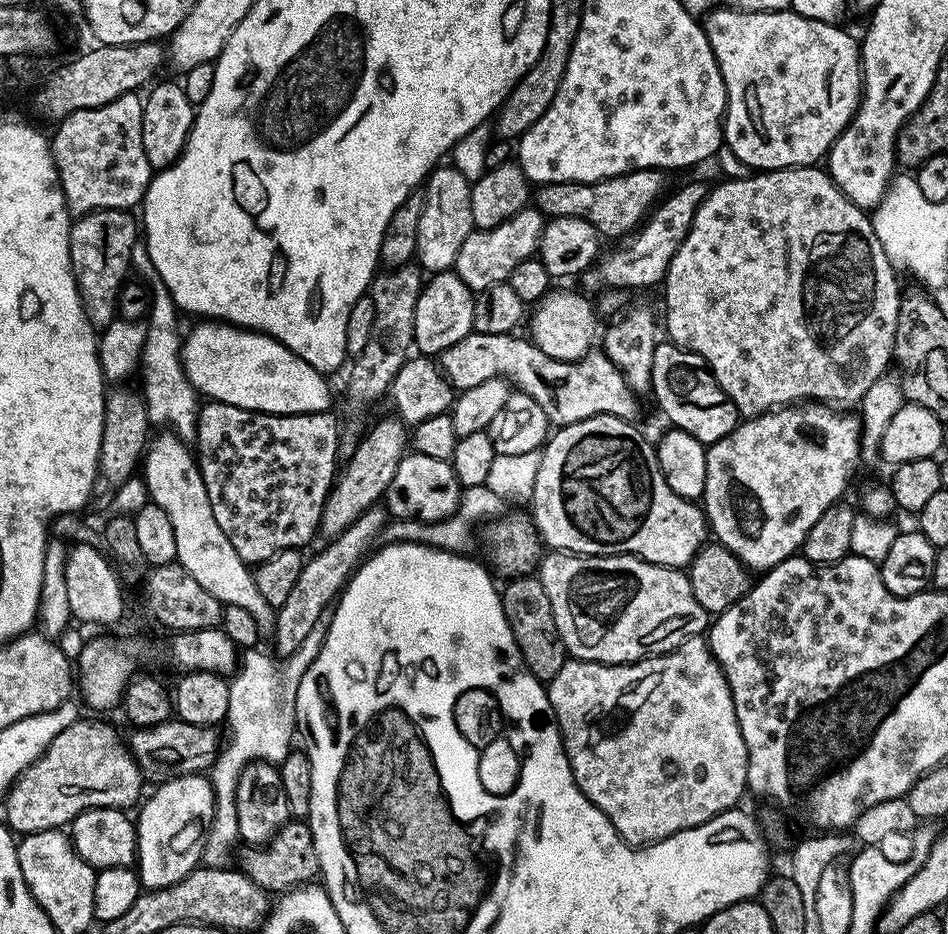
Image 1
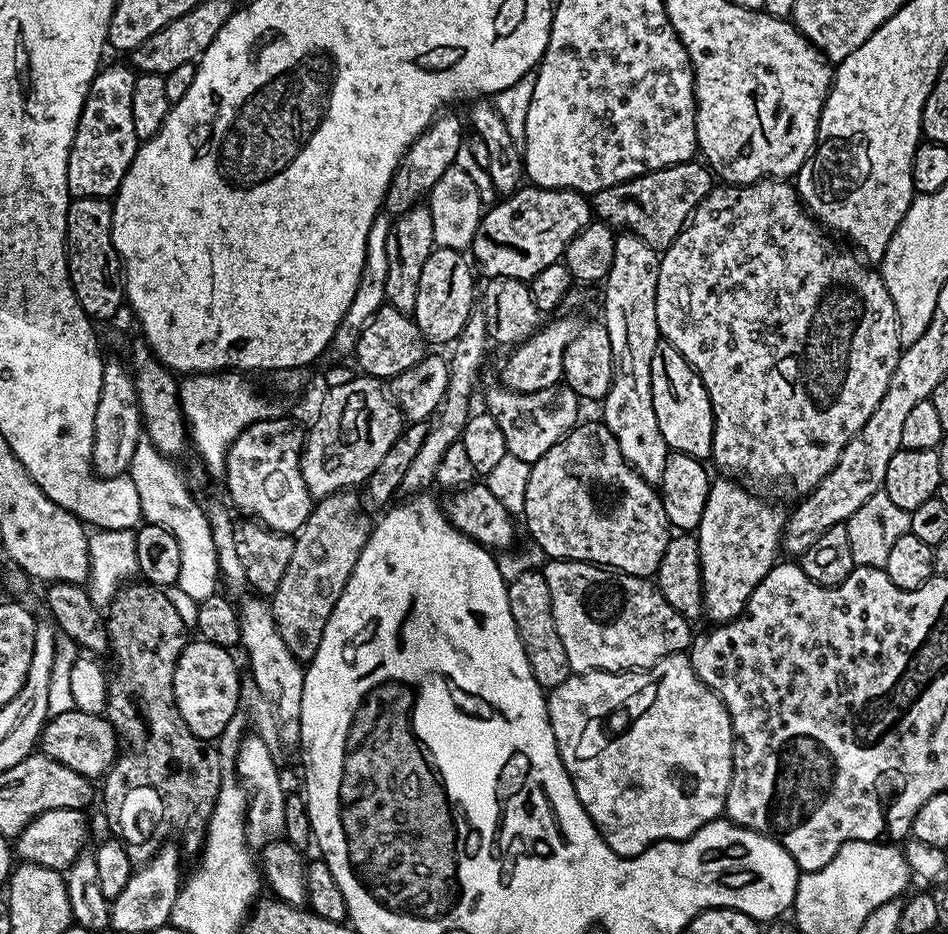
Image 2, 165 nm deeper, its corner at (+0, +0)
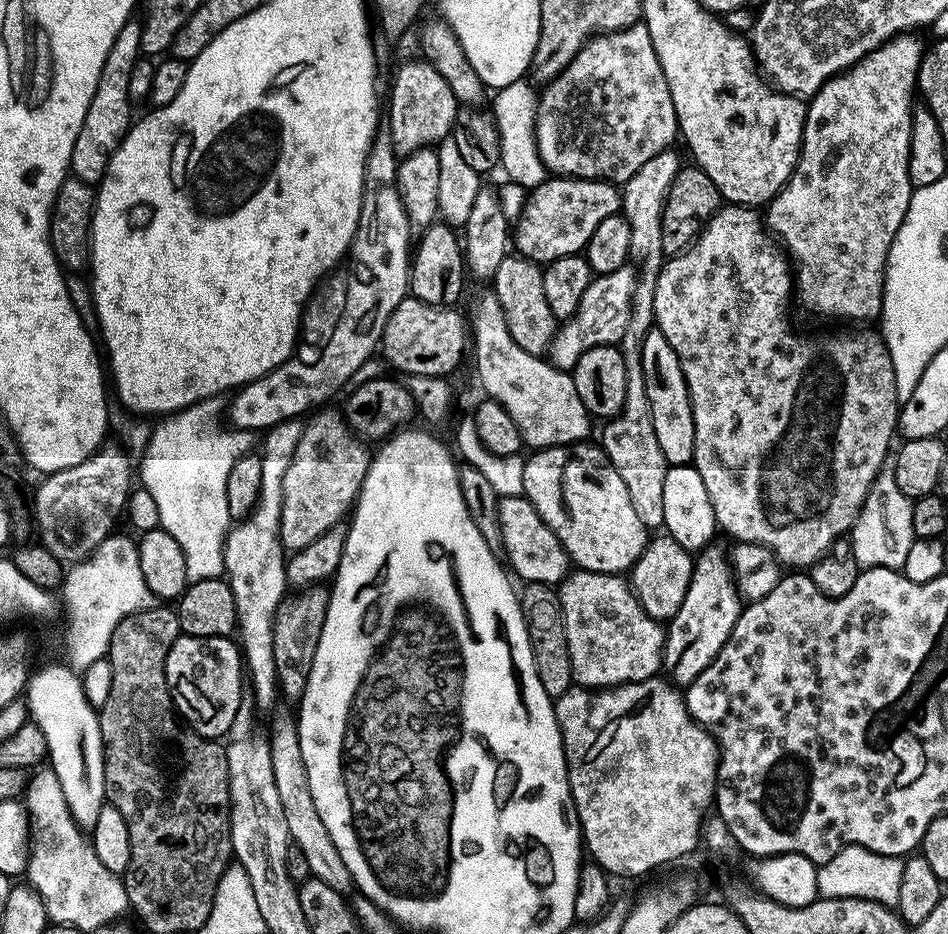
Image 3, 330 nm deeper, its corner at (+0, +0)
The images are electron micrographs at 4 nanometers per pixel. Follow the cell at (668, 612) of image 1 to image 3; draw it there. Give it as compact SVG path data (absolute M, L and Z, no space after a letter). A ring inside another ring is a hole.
M572 570L560 581L558 591L570 650L572 679L577 685L598 690L603 686L649 680L661 671L660 662L662 663L662 657L665 655L665 625L655 615L650 614L623 575Z

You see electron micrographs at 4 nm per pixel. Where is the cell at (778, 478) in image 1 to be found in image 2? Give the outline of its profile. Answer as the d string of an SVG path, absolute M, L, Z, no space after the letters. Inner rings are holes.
M732 478L713 479L708 488L706 506L696 529L699 546L700 582L704 585L704 607L712 622L727 622L736 619L751 598L752 591L766 578L766 574L777 563L776 552L781 551L781 536L787 517L778 516L768 504L752 496L745 485Z

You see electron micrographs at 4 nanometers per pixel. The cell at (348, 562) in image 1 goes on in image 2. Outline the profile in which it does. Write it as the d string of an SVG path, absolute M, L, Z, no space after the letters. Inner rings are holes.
M480 306L473 307L470 318L466 318L466 326L462 330L462 334L454 342L453 348L456 349L453 350L452 356L450 355L448 393L444 396L444 403L440 405L435 413L435 423L431 425L428 436L422 442L421 450L415 455L414 460L406 469L406 474L402 477L399 489L401 493L412 492L408 494L416 494L421 490L428 490L430 486L433 487L438 462L442 462L442 454L446 454L446 450L450 445L459 441L461 431L468 421L470 415L468 395L472 392L472 379L475 378L476 371L484 362L484 351L487 350L488 344L490 345L490 337L486 330L484 309Z

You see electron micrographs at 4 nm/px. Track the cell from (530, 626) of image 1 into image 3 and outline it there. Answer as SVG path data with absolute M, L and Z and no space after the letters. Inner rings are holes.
M531 582L523 585L519 593L520 609L524 615L524 625L530 638L530 646L534 654L534 666L538 674L538 682L542 682L542 690L550 697L566 694L573 687L572 663L570 662L570 650L566 638L566 626L564 615L560 605L560 593L550 584L533 584Z

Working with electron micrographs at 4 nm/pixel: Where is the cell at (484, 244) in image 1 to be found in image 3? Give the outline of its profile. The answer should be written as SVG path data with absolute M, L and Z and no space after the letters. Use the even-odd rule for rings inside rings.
M545 178L527 193L528 201L520 208L520 217L514 220L514 248L525 260L534 260L541 266L563 256L575 256L588 247L590 234L598 230L598 222L621 211L622 196L615 183L606 180L578 180L575 178Z

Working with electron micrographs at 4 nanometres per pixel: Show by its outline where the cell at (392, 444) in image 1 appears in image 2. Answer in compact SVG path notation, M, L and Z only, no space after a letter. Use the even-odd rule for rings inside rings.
M352 490L335 492L315 501L312 513L308 515L304 527L294 536L294 555L290 558L290 566L286 566L286 574L282 574L282 582L278 582L278 590L270 598L272 617L276 623L278 634L282 634L282 642L290 642L290 647L296 648L302 654L302 662L308 662L308 654L314 651L314 644L320 644L322 634L326 630L326 622L355 570L355 562L364 552L370 533L370 522L360 513L361 497ZM298 636L306 640L302 646L296 644ZM304 650L304 652L302 652Z

